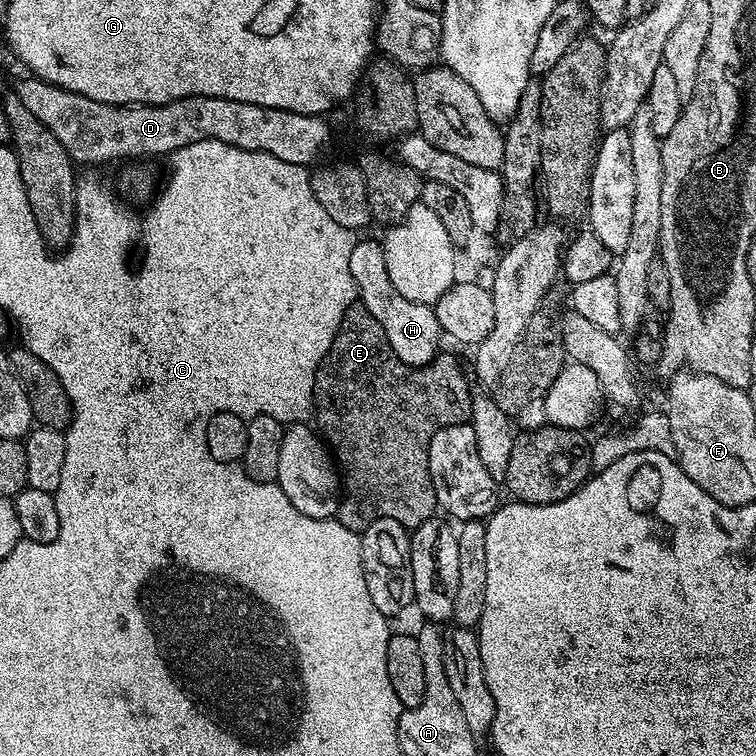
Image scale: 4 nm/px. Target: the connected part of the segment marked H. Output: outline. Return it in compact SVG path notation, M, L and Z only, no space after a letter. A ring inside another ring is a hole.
M357 239L354 250L350 250L350 274L358 289L359 303L364 304L366 310L374 314L374 318L378 318L378 326L382 326L397 358L410 366L430 363L442 348L442 333L436 309L426 304L410 302L410 298L402 298L402 294L394 290L394 282L390 282L390 274L386 274L384 245L379 239Z

